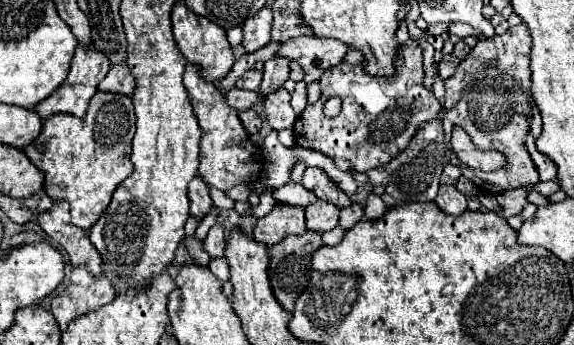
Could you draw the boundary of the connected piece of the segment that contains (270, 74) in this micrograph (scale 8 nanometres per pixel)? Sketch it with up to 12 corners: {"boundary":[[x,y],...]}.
{"boundary":[[282,55],[264,63],[258,93],[268,95],[288,79],[290,59]]}

